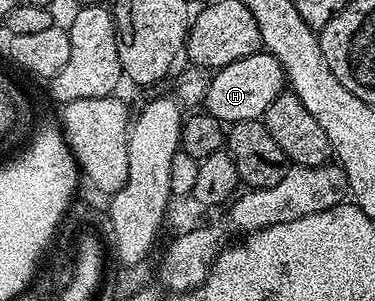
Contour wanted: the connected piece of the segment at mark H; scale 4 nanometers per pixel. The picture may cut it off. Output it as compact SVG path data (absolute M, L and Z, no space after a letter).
M258 51L235 63L227 63L213 73L203 109L222 123L255 121L264 118L268 107L275 103L277 97L286 92L286 89L287 80L280 62L271 54Z

